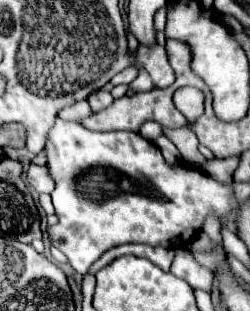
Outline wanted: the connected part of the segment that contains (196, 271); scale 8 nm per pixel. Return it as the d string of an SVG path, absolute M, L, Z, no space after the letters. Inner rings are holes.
M177 249L175 253L175 259L173 259L173 265L169 269L175 277L187 281L191 287L195 289L203 289L203 291L211 291L211 283L213 283L213 275L201 267L193 255L185 249Z

